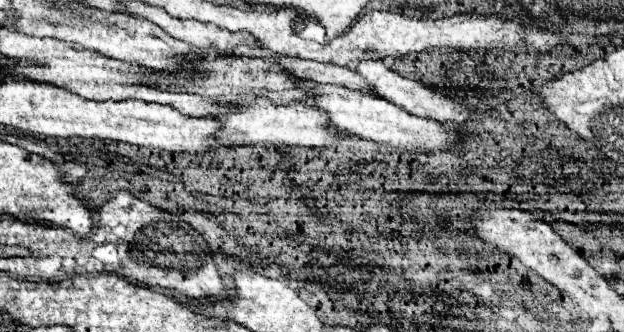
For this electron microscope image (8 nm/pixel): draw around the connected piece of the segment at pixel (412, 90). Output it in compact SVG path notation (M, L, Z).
M368 60L368 62L360 62L358 64L358 72L374 86L374 92L396 104L396 106L402 106L406 108L408 112L412 114L418 114L418 116L426 116L426 118L432 118L432 120L438 120L442 124L464 124L470 120L470 108L466 104L460 104L460 102L454 102L450 96L444 96L442 92L436 92L432 88L428 88L426 84L422 82L416 82L416 80L408 80L404 76L400 76L398 72L394 70L388 70L380 60Z

